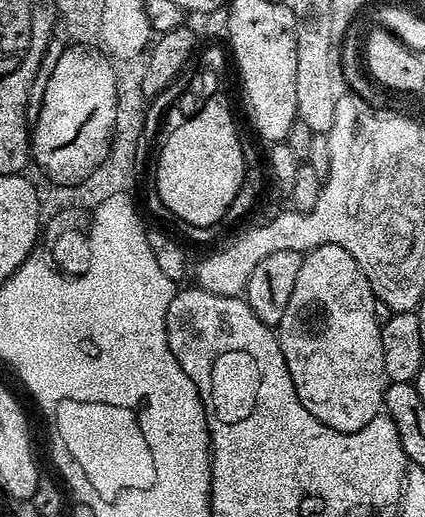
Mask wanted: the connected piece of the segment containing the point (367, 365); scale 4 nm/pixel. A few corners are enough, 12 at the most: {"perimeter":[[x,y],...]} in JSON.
{"perimeter":[[347,249],[302,258],[275,328],[295,393],[336,431],[383,411],[371,285]]}

